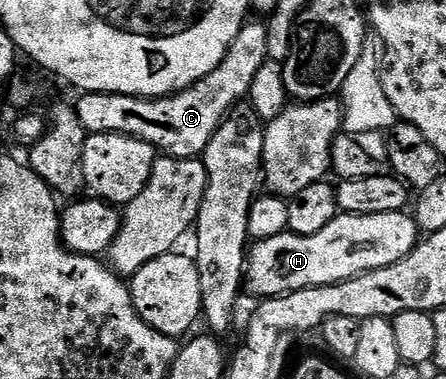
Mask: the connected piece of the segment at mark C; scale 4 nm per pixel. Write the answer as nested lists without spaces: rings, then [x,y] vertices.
[[[253,21],[245,22],[243,29],[238,33],[238,37],[234,37],[234,41],[230,45],[230,49],[226,53],[226,57],[218,65],[218,69],[214,69],[214,73],[206,73],[206,77],[202,77],[202,81],[198,81],[194,85],[190,85],[185,91],[177,91],[175,95],[169,95],[162,99],[139,99],[136,95],[119,95],[118,93],[102,93],[101,91],[90,91],[79,96],[80,100],[74,103],[76,112],[78,113],[78,121],[82,121],[84,130],[89,135],[129,135],[135,139],[146,141],[155,147],[157,152],[163,153],[165,156],[173,159],[195,159],[203,156],[204,150],[210,145],[211,138],[214,137],[216,130],[219,129],[220,123],[231,113],[233,107],[237,104],[243,104],[249,98],[249,91],[254,85],[254,79],[258,75],[258,71],[262,65],[269,60],[268,58],[268,29],[263,22],[252,23]]]

